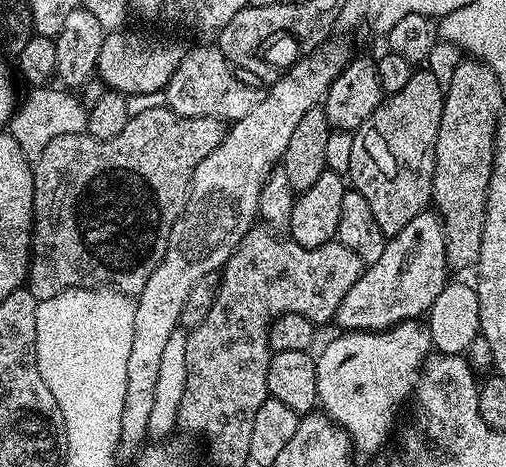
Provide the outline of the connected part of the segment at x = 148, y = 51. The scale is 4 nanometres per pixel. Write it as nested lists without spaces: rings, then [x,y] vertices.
[[[110,31],[105,38],[103,50],[99,50],[96,75],[104,82],[106,89],[124,92],[126,97],[145,96],[148,92],[160,93],[169,85],[171,74],[185,56],[186,49],[175,41],[164,44],[153,36],[140,36],[137,32],[125,32],[122,36]]]

